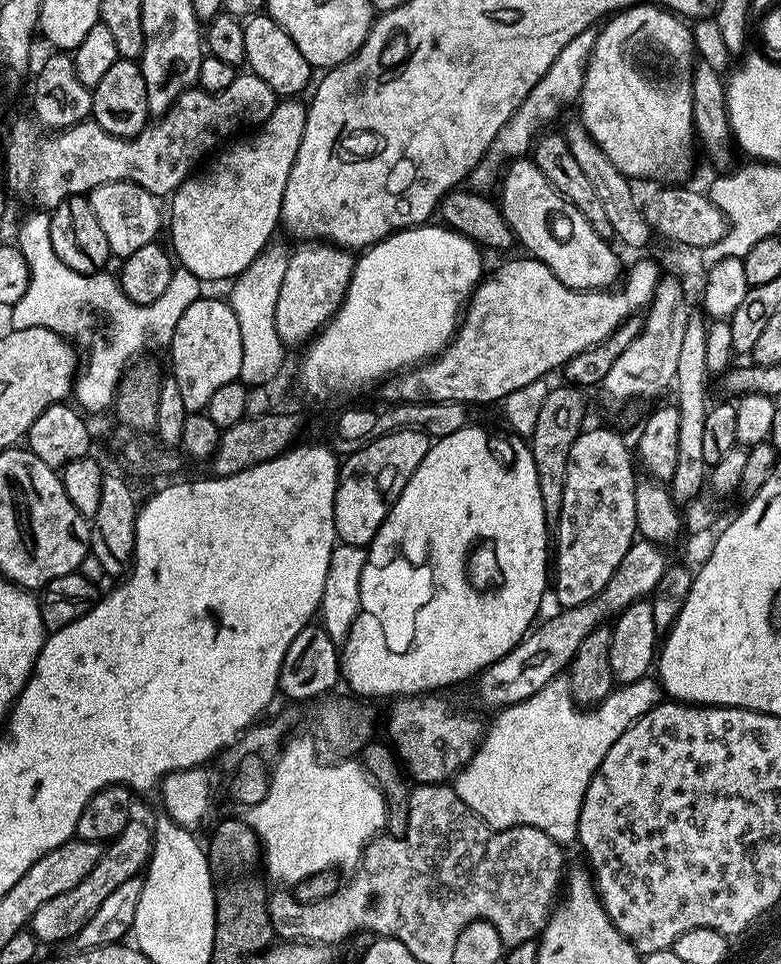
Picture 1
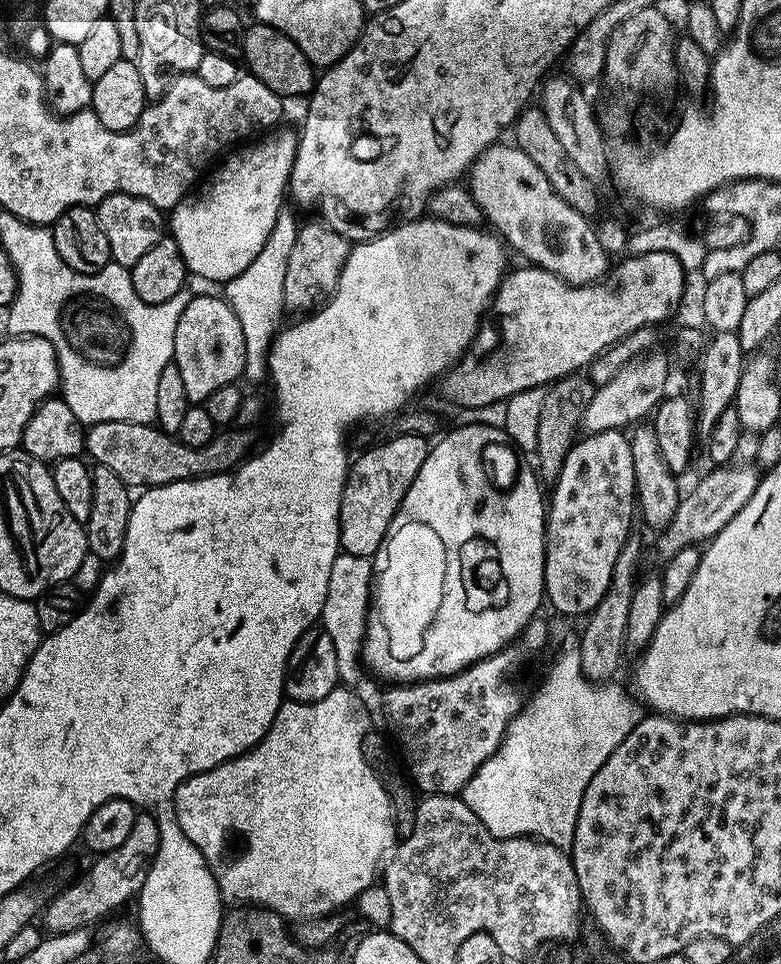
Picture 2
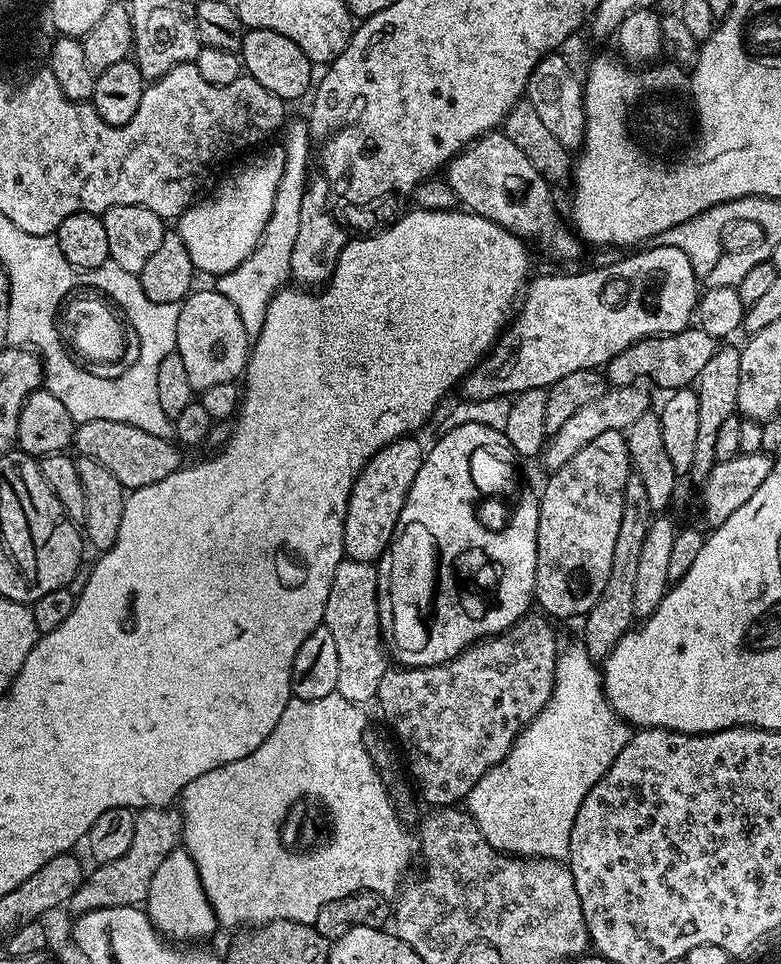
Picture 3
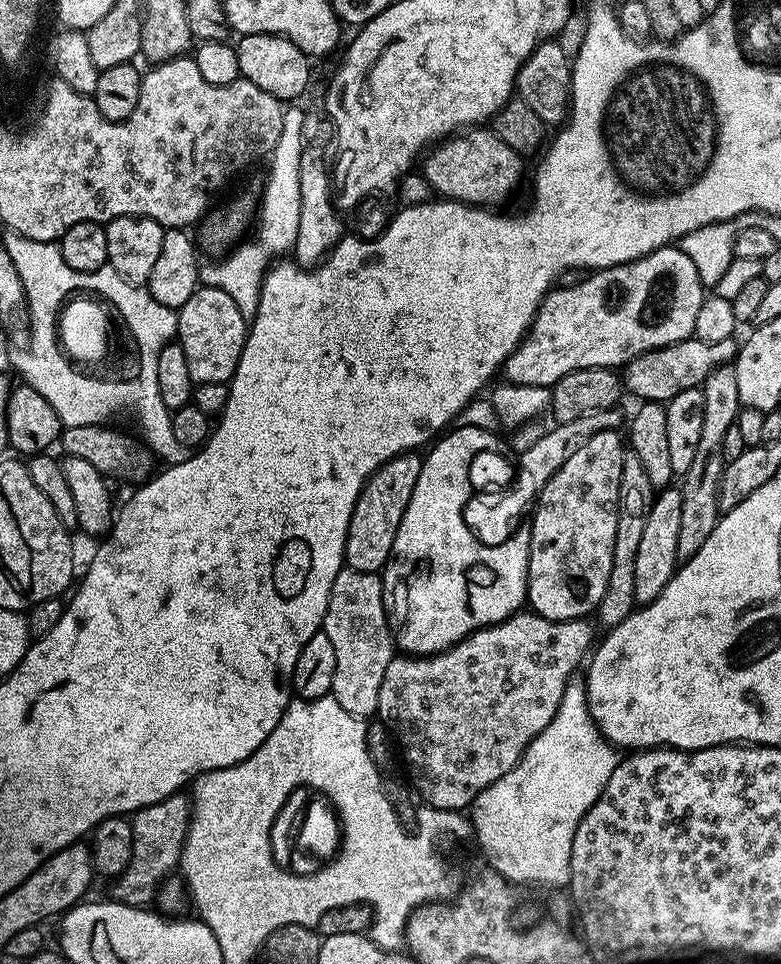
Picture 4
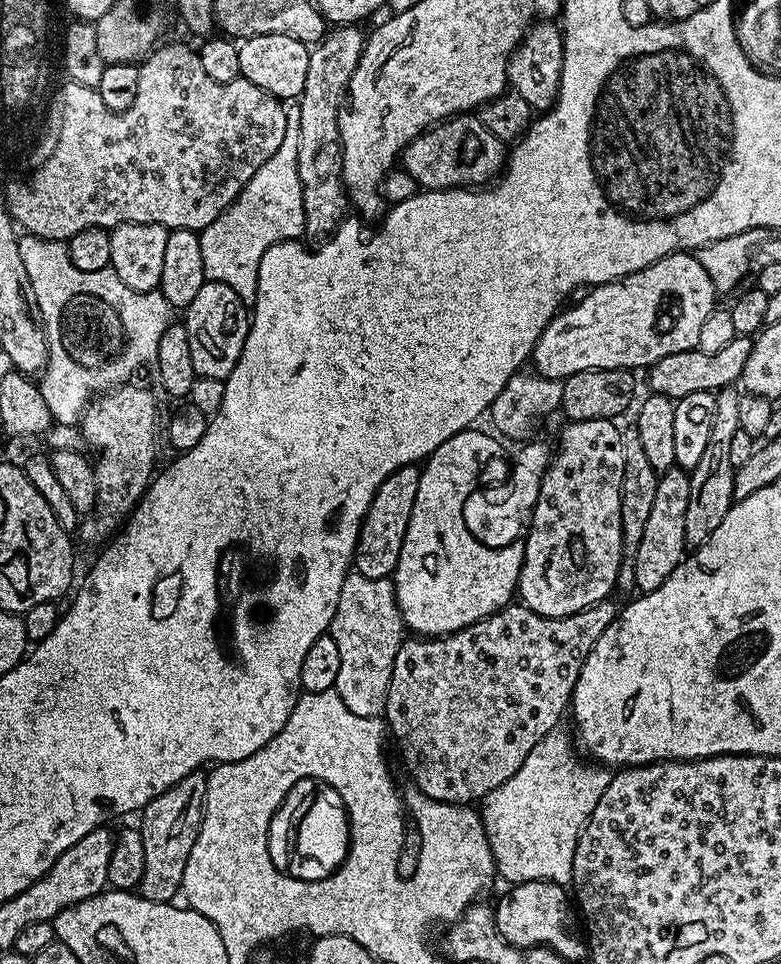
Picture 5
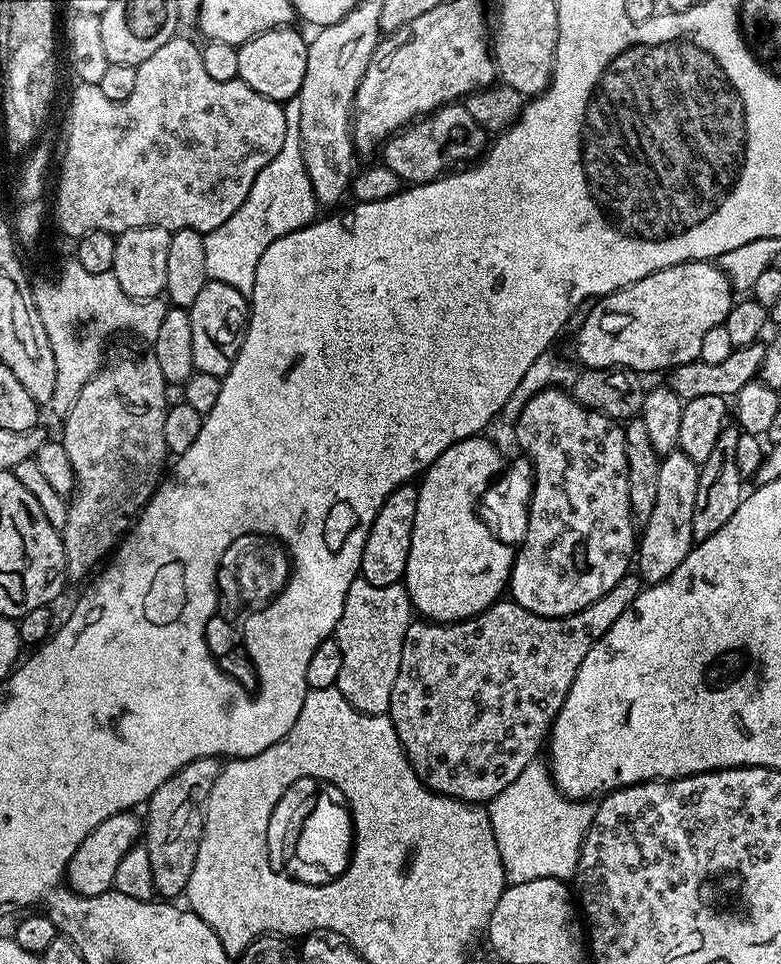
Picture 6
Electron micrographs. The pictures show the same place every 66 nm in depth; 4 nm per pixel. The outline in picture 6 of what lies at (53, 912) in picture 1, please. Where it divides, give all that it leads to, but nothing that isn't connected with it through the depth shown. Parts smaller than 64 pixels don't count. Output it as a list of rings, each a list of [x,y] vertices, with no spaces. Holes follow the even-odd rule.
[[[214,756],[198,758],[182,766],[182,770],[166,778],[166,782],[154,790],[146,805],[146,847],[150,854],[150,870],[154,870],[156,896],[165,901],[175,901],[175,896],[183,897],[187,893],[190,873],[194,871],[194,858],[198,858],[206,802],[210,798],[210,790],[214,790],[221,767],[221,761]]]

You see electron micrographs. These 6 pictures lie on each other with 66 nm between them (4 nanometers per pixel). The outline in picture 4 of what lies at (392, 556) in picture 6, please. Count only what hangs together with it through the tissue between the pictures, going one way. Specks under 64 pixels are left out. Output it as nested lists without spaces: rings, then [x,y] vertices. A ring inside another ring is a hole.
[[[415,451],[403,452],[402,455],[382,465],[365,482],[348,527],[344,551],[344,562],[347,567],[379,574],[387,569],[392,559],[392,547],[398,534],[398,526],[402,522],[402,514],[406,514],[410,494],[414,494],[414,486],[418,486],[418,474],[423,465],[423,459]]]

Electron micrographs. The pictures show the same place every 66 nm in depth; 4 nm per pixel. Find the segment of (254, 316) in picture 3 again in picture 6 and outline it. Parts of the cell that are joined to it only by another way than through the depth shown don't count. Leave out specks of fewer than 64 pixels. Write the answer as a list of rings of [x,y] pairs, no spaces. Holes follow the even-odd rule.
[[[293,98],[284,104],[286,114],[286,138],[282,141],[282,150],[262,166],[258,178],[254,178],[254,186],[250,186],[250,194],[246,194],[246,202],[222,222],[214,231],[204,238],[206,246],[206,274],[209,280],[226,282],[226,286],[234,286],[238,294],[251,297],[254,290],[254,274],[258,274],[258,262],[262,262],[262,254],[270,247],[270,242],[278,242],[286,234],[304,228],[318,216],[318,205],[314,198],[314,190],[310,186],[310,178],[306,174],[306,166],[302,166],[302,146],[298,134],[299,99]]]

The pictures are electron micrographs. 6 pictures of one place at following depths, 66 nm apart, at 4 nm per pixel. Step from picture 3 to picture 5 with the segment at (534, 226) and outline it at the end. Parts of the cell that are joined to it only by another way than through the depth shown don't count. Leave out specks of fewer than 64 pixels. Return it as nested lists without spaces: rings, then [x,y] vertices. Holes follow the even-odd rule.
[[[461,114],[433,124],[418,138],[411,140],[402,153],[406,174],[410,174],[421,189],[434,192],[442,192],[445,188],[487,185],[501,175],[505,163],[505,141],[490,134],[476,114]]]

